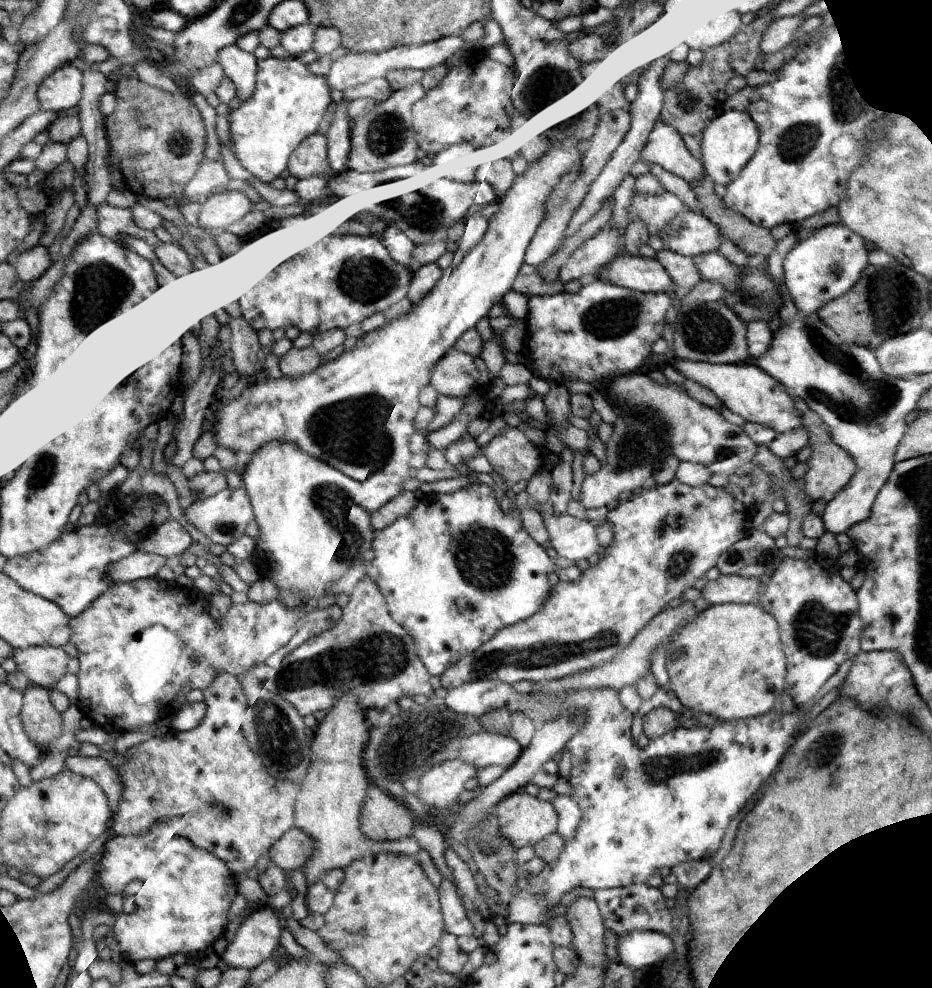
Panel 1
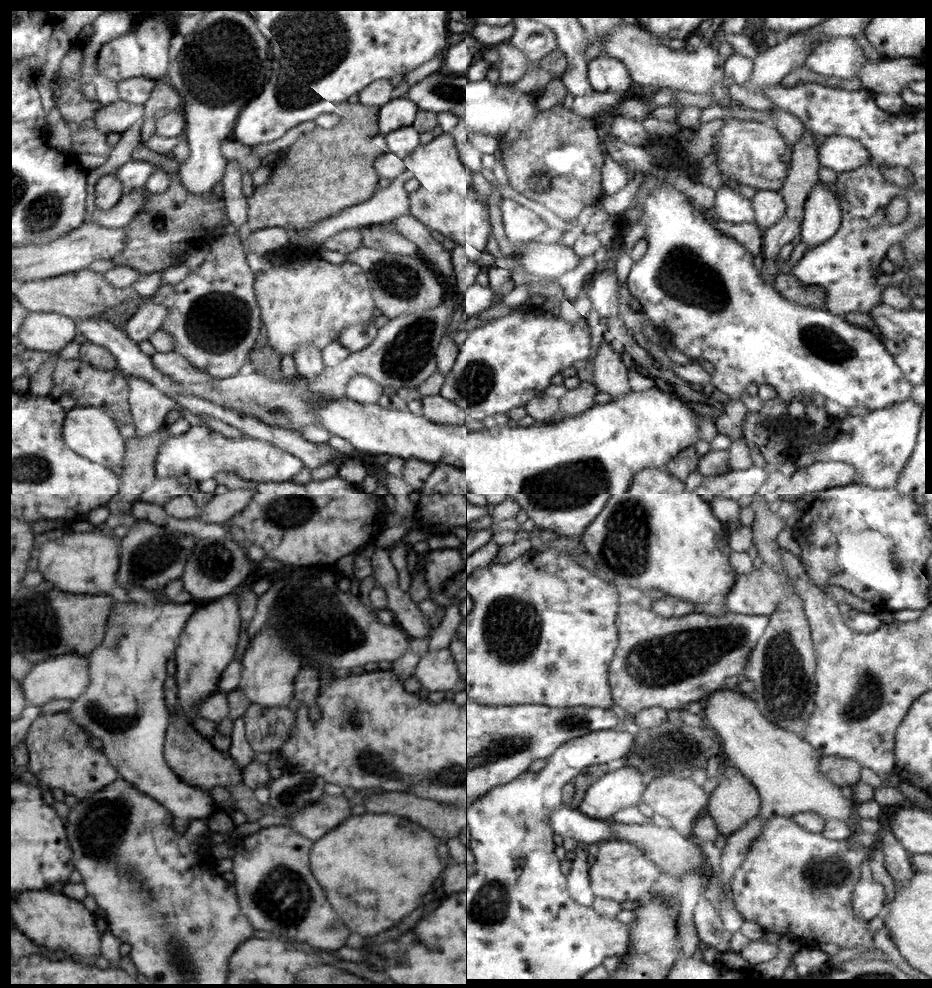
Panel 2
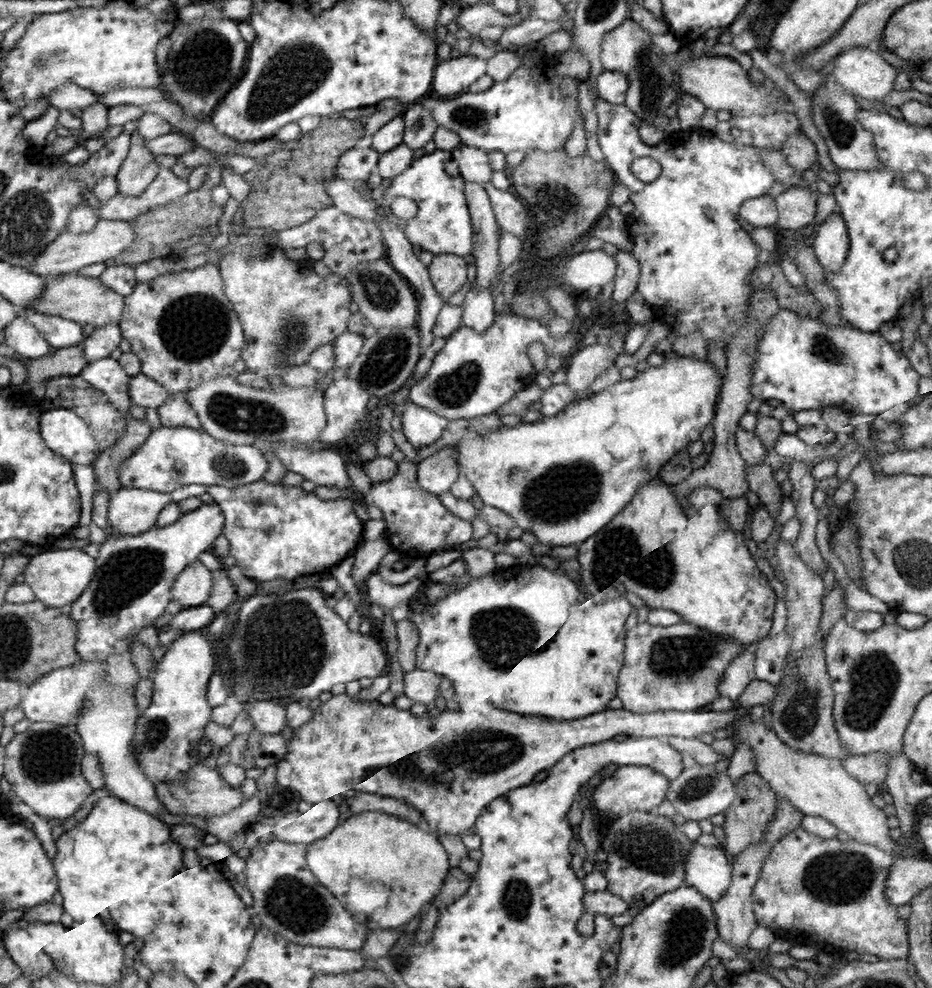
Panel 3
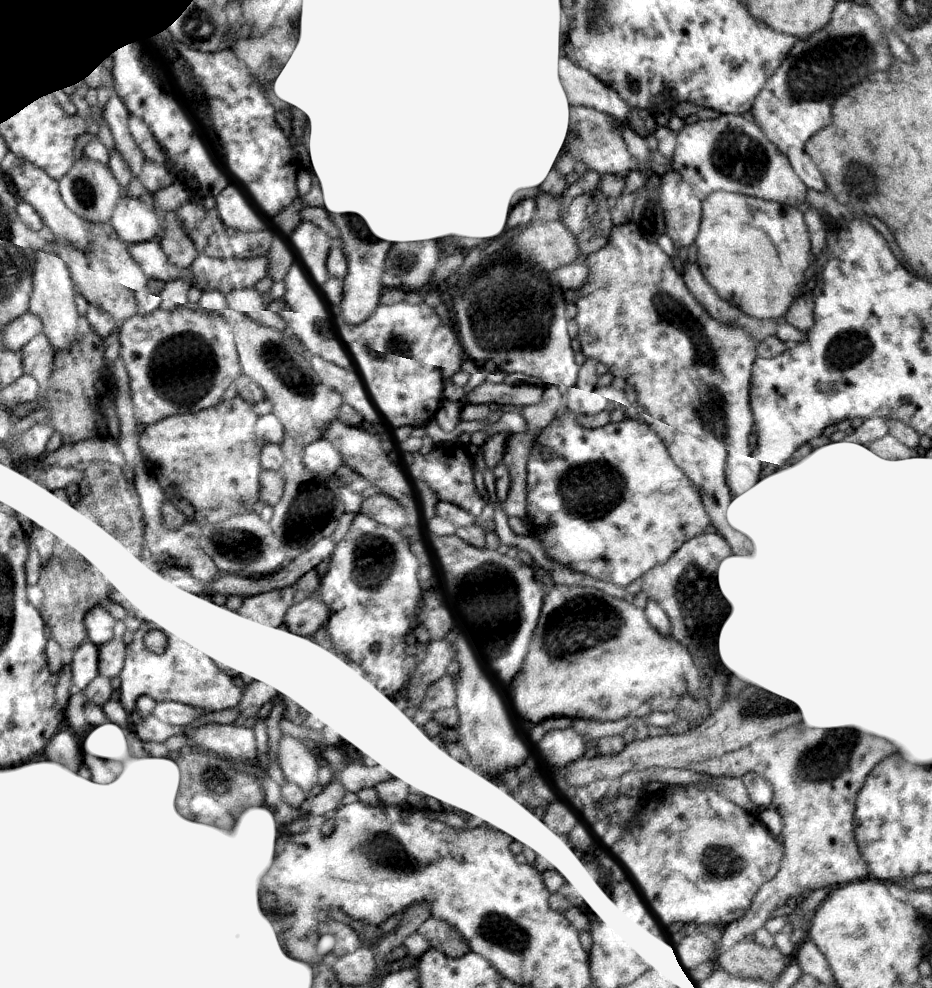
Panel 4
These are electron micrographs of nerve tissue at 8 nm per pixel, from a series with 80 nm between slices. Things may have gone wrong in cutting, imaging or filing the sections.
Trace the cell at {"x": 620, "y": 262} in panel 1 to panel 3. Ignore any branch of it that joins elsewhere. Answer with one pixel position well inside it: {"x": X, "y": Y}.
{"x": 134, "y": 581}

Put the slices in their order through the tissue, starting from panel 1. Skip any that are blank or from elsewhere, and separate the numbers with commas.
1, 2, 4, 3

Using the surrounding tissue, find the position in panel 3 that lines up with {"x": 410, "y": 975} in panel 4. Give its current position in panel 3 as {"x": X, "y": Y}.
{"x": 823, "y": 253}

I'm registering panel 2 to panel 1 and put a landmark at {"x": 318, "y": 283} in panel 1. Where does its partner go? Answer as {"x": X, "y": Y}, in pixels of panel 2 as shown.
{"x": 514, "y": 357}

